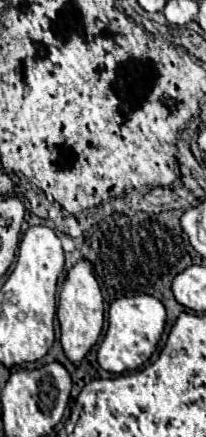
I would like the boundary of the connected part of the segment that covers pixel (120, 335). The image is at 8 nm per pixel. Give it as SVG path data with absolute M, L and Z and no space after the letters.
M142 294L142 296L114 300L110 304L108 330L98 348L98 364L112 374L130 372L144 366L156 352L164 326L166 326L166 308L158 298Z

